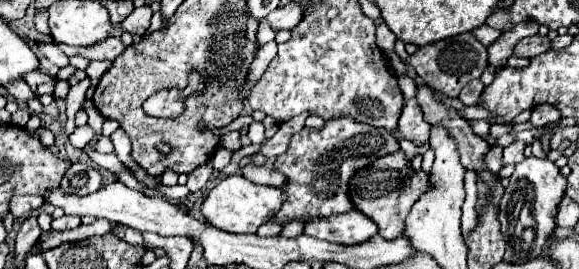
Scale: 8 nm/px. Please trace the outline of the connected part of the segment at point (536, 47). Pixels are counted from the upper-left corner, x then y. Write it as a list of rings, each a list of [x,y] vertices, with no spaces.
[[[535,34],[531,38],[523,38],[515,44],[513,56],[517,56],[517,58],[535,58],[535,56],[547,52],[549,46],[551,46],[551,40],[547,36],[543,38],[539,34]]]

